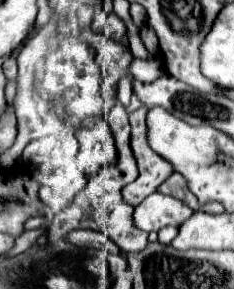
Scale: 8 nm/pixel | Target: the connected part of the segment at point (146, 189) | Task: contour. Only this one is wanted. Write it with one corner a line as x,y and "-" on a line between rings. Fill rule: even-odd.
139,106
137,110
129,112
131,150
137,160
139,176
135,182
127,184
121,190
121,196
131,206
137,206
145,196
153,194
157,186
161,186
173,174
173,166
169,166
169,162
165,162
159,154
155,154
151,146
145,142
145,114
147,114
145,106

